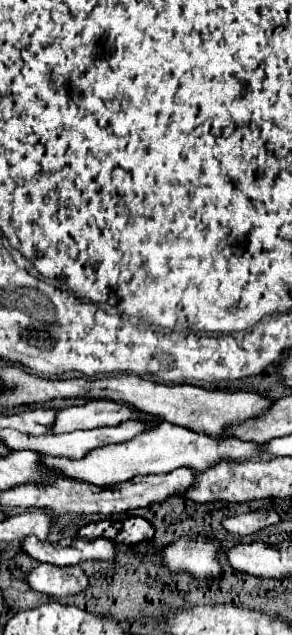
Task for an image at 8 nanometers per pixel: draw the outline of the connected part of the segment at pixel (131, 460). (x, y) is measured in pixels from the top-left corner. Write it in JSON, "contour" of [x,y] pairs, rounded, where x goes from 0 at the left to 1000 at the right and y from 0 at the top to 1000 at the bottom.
{"contour":[[[558,663],[545,672],[497,679],[442,694],[332,704],[332,707],[305,710],[298,720],[284,720],[284,723],[147,720],[140,735],[154,735],[168,745],[195,745],[229,754],[366,767],[366,764],[442,757],[442,751],[462,751],[462,748],[524,748],[524,745],[551,748],[551,745],[579,745],[613,735],[647,735],[647,739],[688,742],[688,739],[716,739],[716,732],[743,729],[750,723],[791,723],[791,726],[860,723],[860,720],[880,720],[880,713],[887,713],[880,707],[894,707],[894,701],[880,701],[880,698],[839,698],[839,694],[818,694],[798,688],[743,694],[729,685],[668,682],[634,672],[579,669],[572,663]]]}

